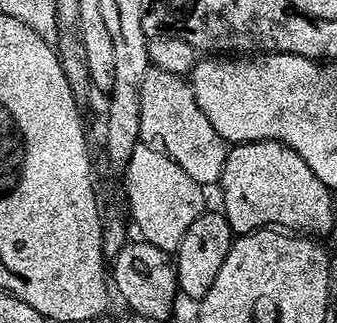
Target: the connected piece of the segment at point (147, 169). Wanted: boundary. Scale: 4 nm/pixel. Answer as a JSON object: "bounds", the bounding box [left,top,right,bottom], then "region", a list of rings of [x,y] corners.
{"bounds":[121,145,205,254],"region":[[[138,145],[133,147],[133,155],[129,159],[127,168],[122,170],[121,177],[123,177],[123,189],[127,192],[127,209],[131,212],[136,227],[139,228],[138,236],[142,240],[153,243],[153,247],[161,247],[161,251],[174,254],[178,250],[181,239],[185,239],[185,231],[189,231],[193,219],[197,219],[205,211],[204,186],[189,179],[189,175],[185,175],[185,171],[181,171],[181,167],[177,167],[177,163],[173,163],[173,159],[169,159],[166,153],[148,145],[143,149]]]}

